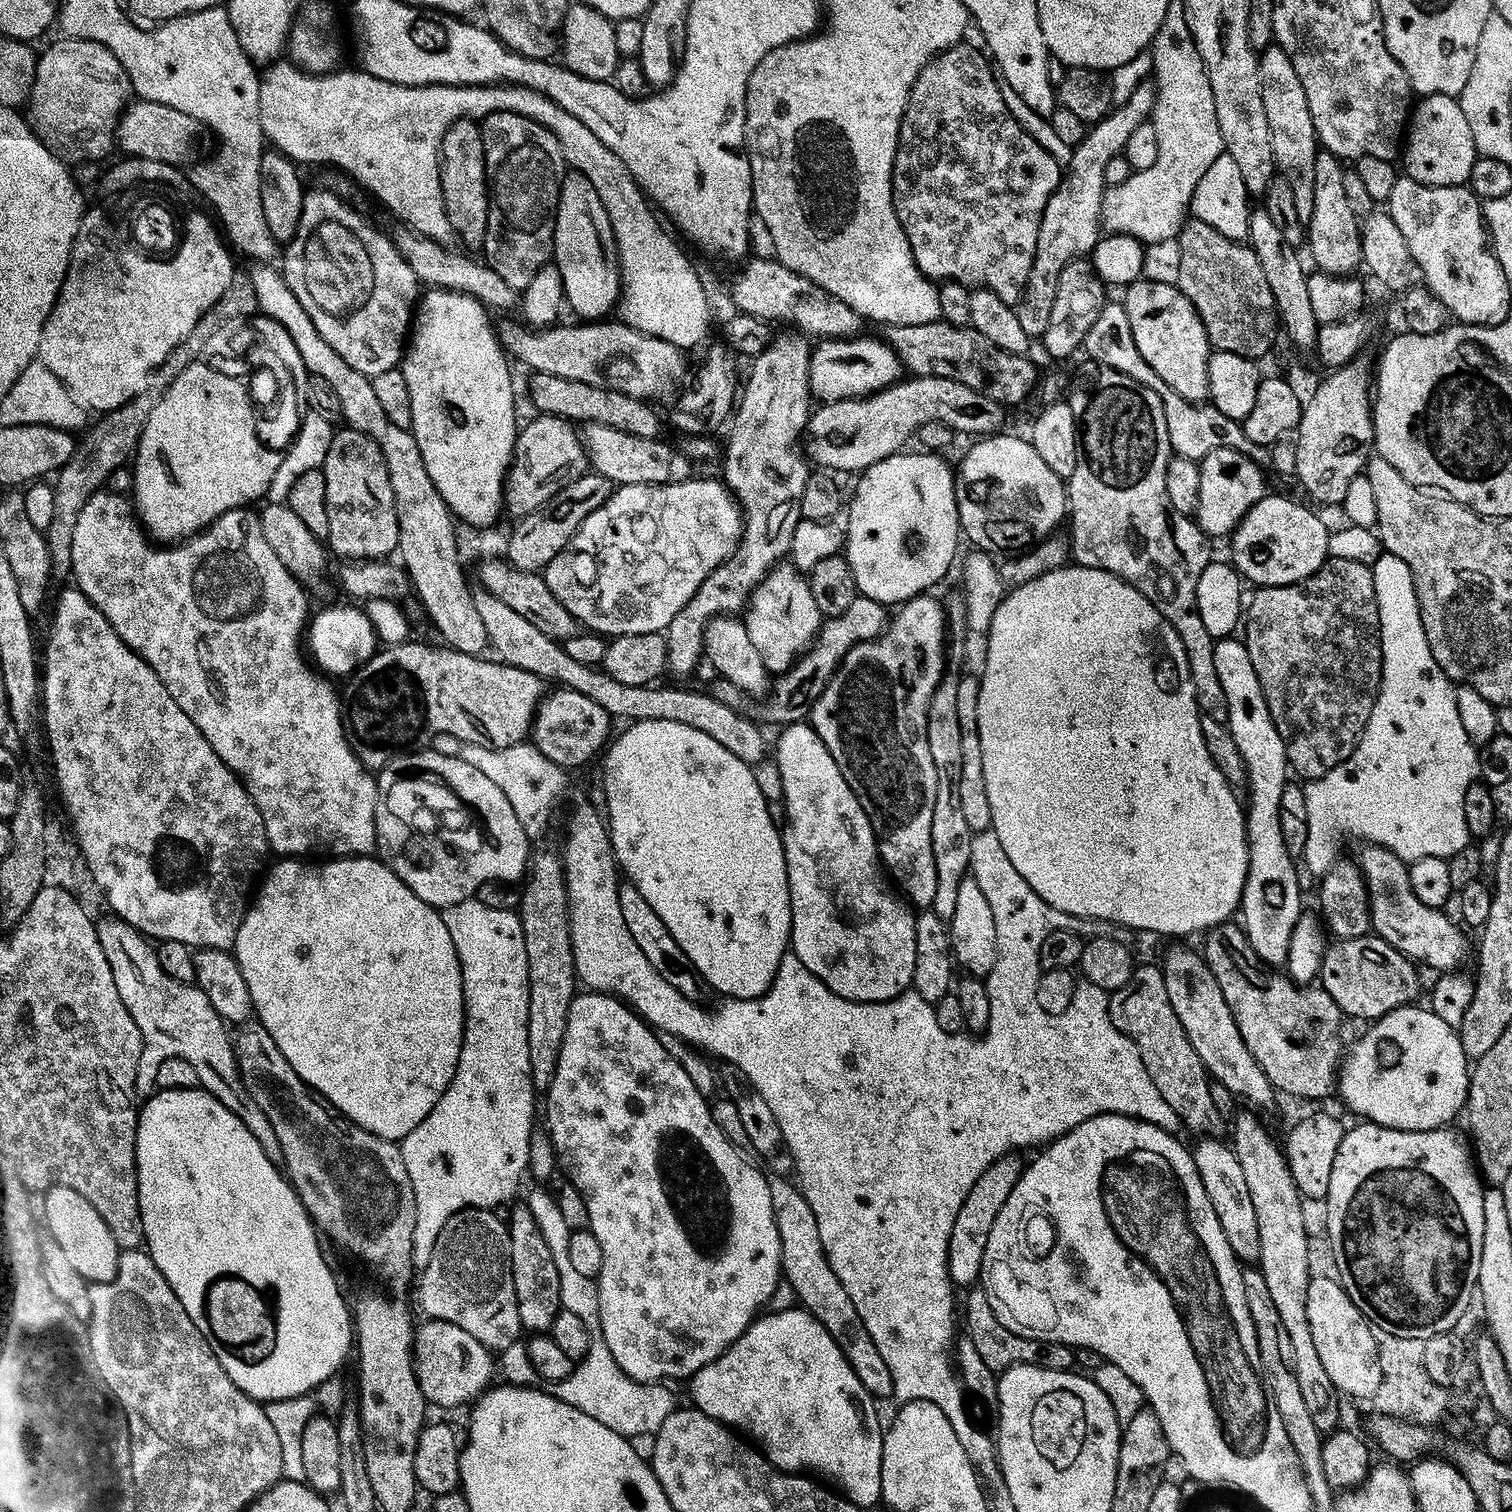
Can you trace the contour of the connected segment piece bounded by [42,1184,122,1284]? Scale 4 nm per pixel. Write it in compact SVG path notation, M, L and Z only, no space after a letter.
M61 1184L43 1193L42 1200L44 1220L48 1223L46 1232L58 1240L58 1245L62 1246L68 1261L71 1261L71 1265L78 1270L82 1278L92 1284L113 1280L122 1249L117 1244L110 1226L104 1221L104 1215L94 1210L94 1206L90 1206L90 1202L86 1202L86 1198L78 1194L78 1190L70 1190Z

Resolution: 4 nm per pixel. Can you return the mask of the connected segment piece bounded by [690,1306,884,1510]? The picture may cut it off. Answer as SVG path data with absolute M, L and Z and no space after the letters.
M795 1307L784 1308L781 1312L772 1312L769 1316L761 1315L753 1320L752 1325L719 1358L706 1366L702 1366L697 1372L691 1373L691 1403L699 1412L704 1412L710 1418L714 1418L719 1424L726 1424L737 1433L745 1432L746 1435L753 1436L753 1438L748 1438L755 1441L759 1451L763 1452L766 1459L775 1468L779 1468L780 1471L793 1474L811 1474L813 1477L823 1478L825 1481L833 1480L833 1482L828 1482L835 1485L851 1504L856 1505L857 1509L864 1510L864 1508L870 1507L871 1504L879 1505L881 1503L880 1491L882 1490L882 1446L884 1445L884 1432L882 1431L882 1424L880 1428L879 1418L876 1417L877 1401L868 1393L866 1386L862 1386L862 1382L858 1382L858 1374L854 1374L850 1362L846 1362L838 1342L834 1342L831 1334L809 1312L805 1312L803 1307Z

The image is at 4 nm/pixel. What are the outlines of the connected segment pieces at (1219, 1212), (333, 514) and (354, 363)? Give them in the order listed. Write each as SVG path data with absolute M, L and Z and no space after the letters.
M1199 1137L1197 1141L1196 1157L1199 1177L1202 1178L1207 1197L1214 1206L1218 1222L1226 1233L1226 1240L1238 1260L1246 1264L1247 1262L1257 1263L1260 1259L1258 1221L1240 1162L1233 1149L1227 1143L1222 1144L1224 1142L1219 1137Z
M347 426L341 429L341 432L340 429L333 431L322 469L326 478L326 519L330 525L326 544L333 553L336 551L348 562L383 560L391 557L400 547L400 527L394 506L394 490L390 490L390 474L386 470L382 450L369 436Z
M391 239L384 244L384 278L378 278L374 288L374 294L370 302L366 300L364 304L354 304L356 316L348 320L348 316L324 316L318 308L310 306L310 298L304 290L302 276L296 274L298 268L294 268L294 256L292 254L282 254L282 264L284 280L290 286L294 298L302 302L302 310L310 314L310 322L330 342L330 346L346 361L354 370L358 370L363 376L369 378L382 374L382 370L390 370L401 363L406 351L406 337L410 332L410 325L414 319L414 309L418 303L418 281L414 270L410 270L410 262L402 258L402 254L397 250L395 243Z

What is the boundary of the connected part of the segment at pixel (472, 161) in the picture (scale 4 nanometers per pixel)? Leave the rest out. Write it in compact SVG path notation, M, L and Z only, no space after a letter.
M457 122L448 127L440 143L440 189L444 213L453 233L465 244L463 247L483 249L486 238L489 174L484 161L484 134L476 122Z

